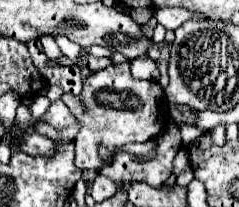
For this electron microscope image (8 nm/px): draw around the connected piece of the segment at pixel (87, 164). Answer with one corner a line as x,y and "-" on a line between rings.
128,62
110,64
104,70
92,72
84,80
84,90
78,96
74,96
74,94
62,94
62,100
72,110
72,114
80,120
80,132
76,136
76,166
82,168
82,170
102,170
106,166
106,162
98,154
100,144
106,146
108,152
114,156
116,150
120,150
126,144
146,142
146,140
158,136
160,132
164,132
164,128
168,124
168,110
166,110
166,98
164,98
162,86
158,82
132,78

